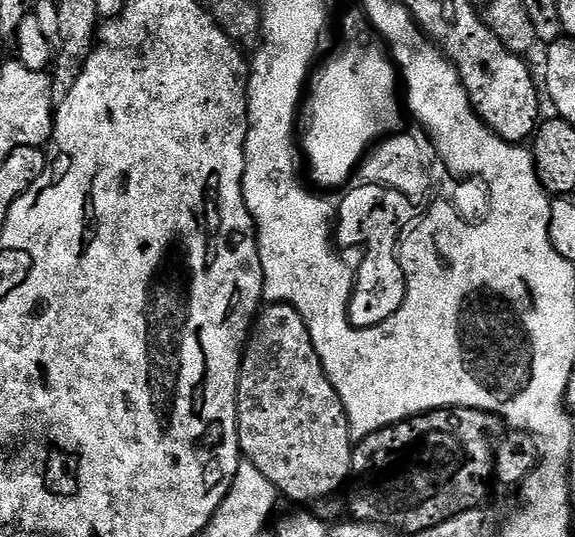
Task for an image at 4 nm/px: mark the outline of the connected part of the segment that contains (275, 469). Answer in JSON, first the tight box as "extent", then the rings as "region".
{"extent":[237,303,355,506],"region":[[[270,303],[268,306],[260,309],[259,315],[254,319],[251,325],[249,339],[245,341],[244,349],[241,353],[241,373],[237,379],[237,437],[241,447],[242,457],[248,463],[253,464],[273,483],[274,489],[281,492],[289,500],[301,504],[297,506],[313,506],[309,504],[321,504],[336,488],[346,487],[347,481],[351,476],[351,465],[353,463],[353,450],[355,441],[349,434],[349,423],[347,414],[343,410],[343,402],[335,390],[335,386],[329,380],[329,373],[323,370],[319,354],[316,353],[315,346],[312,345],[311,334],[300,317],[298,310],[295,310],[289,304]]]}

